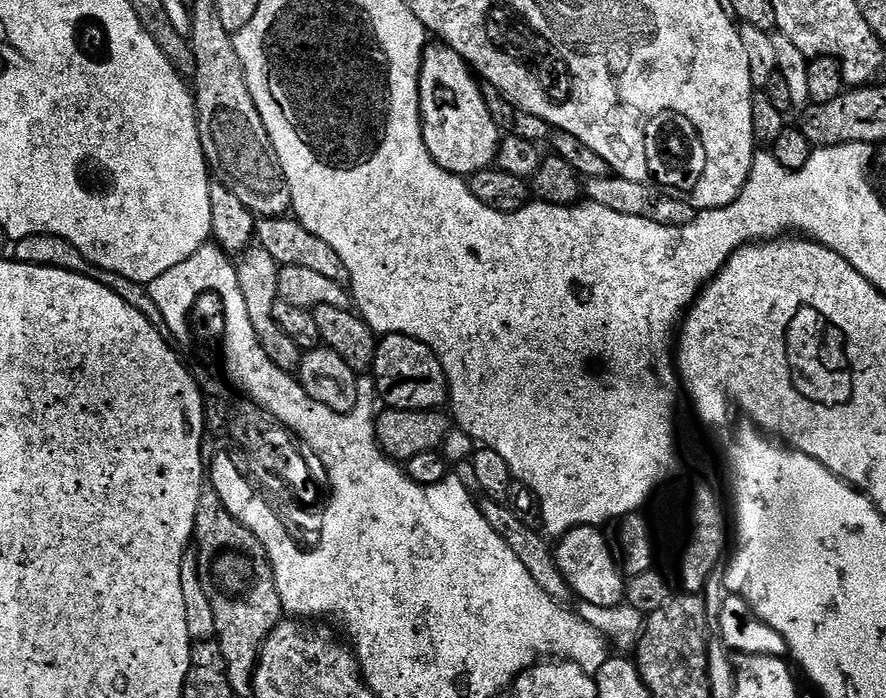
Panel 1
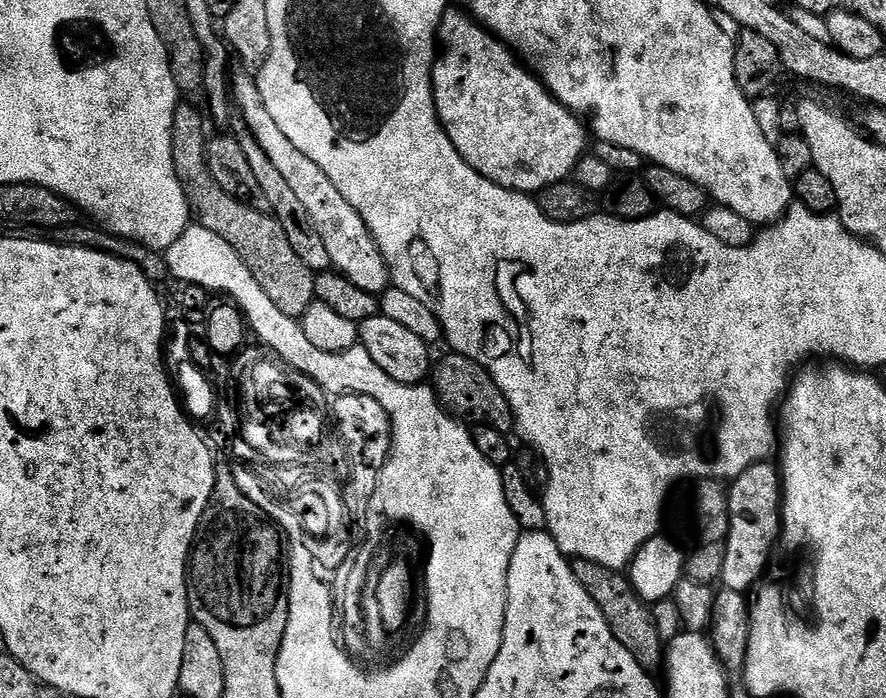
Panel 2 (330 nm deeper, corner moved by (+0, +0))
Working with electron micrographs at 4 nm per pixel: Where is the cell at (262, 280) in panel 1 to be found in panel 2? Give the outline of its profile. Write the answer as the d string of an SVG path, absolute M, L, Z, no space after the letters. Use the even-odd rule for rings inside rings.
M177 103L172 123L172 157L178 182L188 199L188 206L195 223L206 230L214 230L221 242L235 252L236 258L250 270L253 281L266 290L266 298L282 310L282 314L299 318L316 300L314 282L316 276L311 268L294 254L286 230L278 226L276 217L268 212L246 206L235 196L226 194L208 169L208 145L204 136L206 116L192 104Z

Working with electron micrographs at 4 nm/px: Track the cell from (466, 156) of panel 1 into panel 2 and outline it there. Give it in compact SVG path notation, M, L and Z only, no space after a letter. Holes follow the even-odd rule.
M449 7L440 19L438 55L432 66L432 93L436 116L450 142L454 142L454 150L478 174L512 192L538 194L552 184L562 183L575 173L576 163L585 155L589 136L585 121L559 104L539 76L521 63L517 53L473 20L463 7Z

